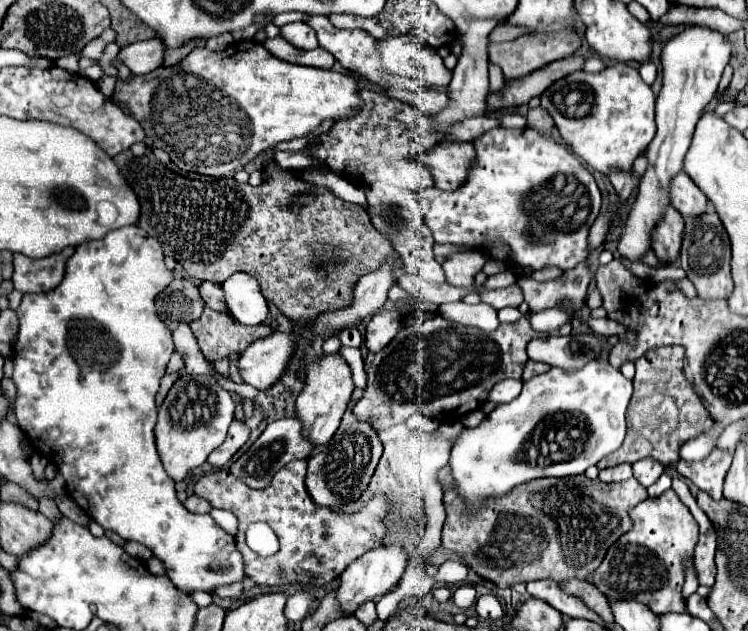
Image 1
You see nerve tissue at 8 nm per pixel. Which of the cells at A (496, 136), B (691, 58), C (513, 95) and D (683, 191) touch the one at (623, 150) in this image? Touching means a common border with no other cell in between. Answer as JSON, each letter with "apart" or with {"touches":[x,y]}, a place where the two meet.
{"A":{"touches":[574,153]},"B":{"touches":[655,124]},"C":{"touches":[559,79]},"D":"apart"}

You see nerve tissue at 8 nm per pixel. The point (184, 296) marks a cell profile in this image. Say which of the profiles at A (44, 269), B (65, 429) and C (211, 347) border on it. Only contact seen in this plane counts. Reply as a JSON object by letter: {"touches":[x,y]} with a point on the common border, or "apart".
{"A":"apart","B":{"touches":[156,308]},"C":{"touches":[198,317]}}

